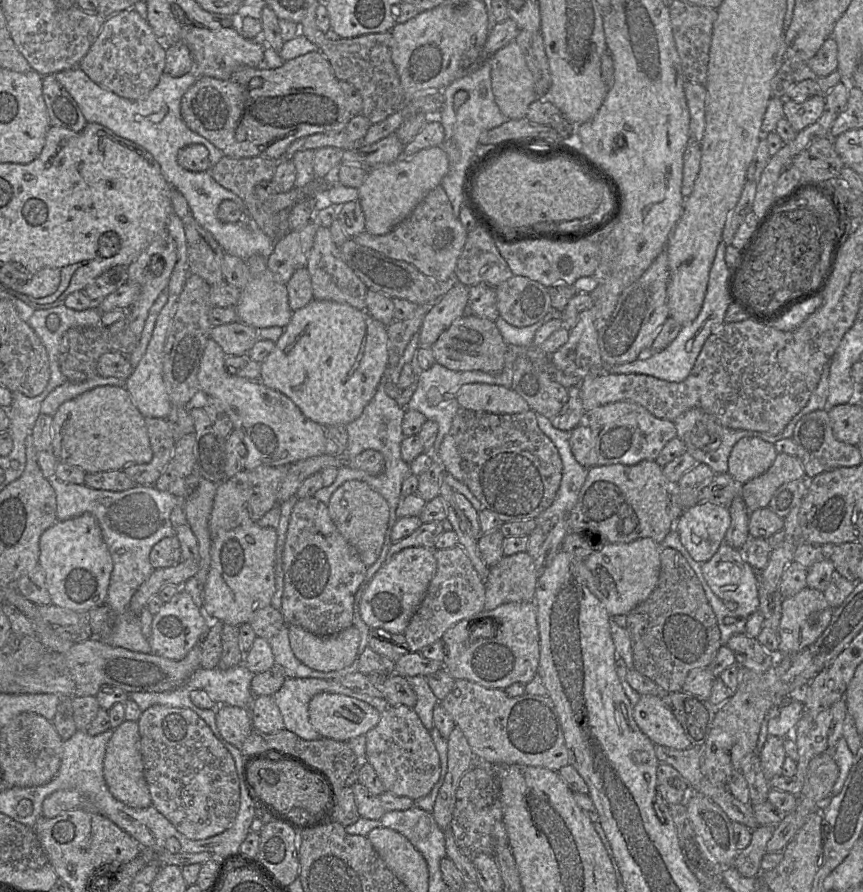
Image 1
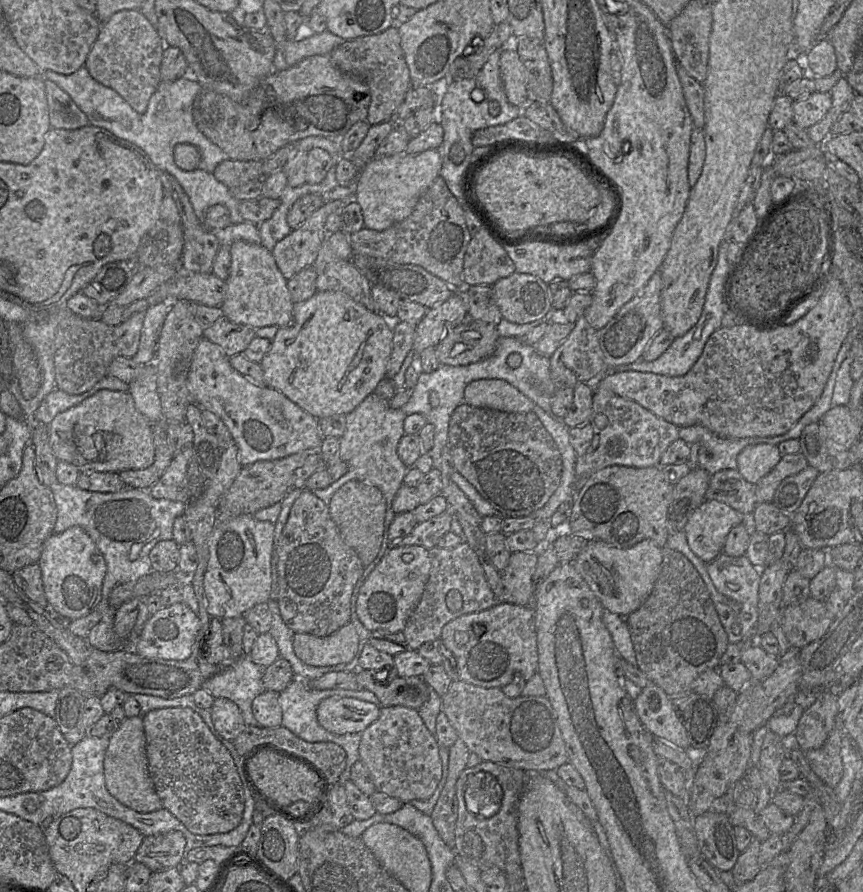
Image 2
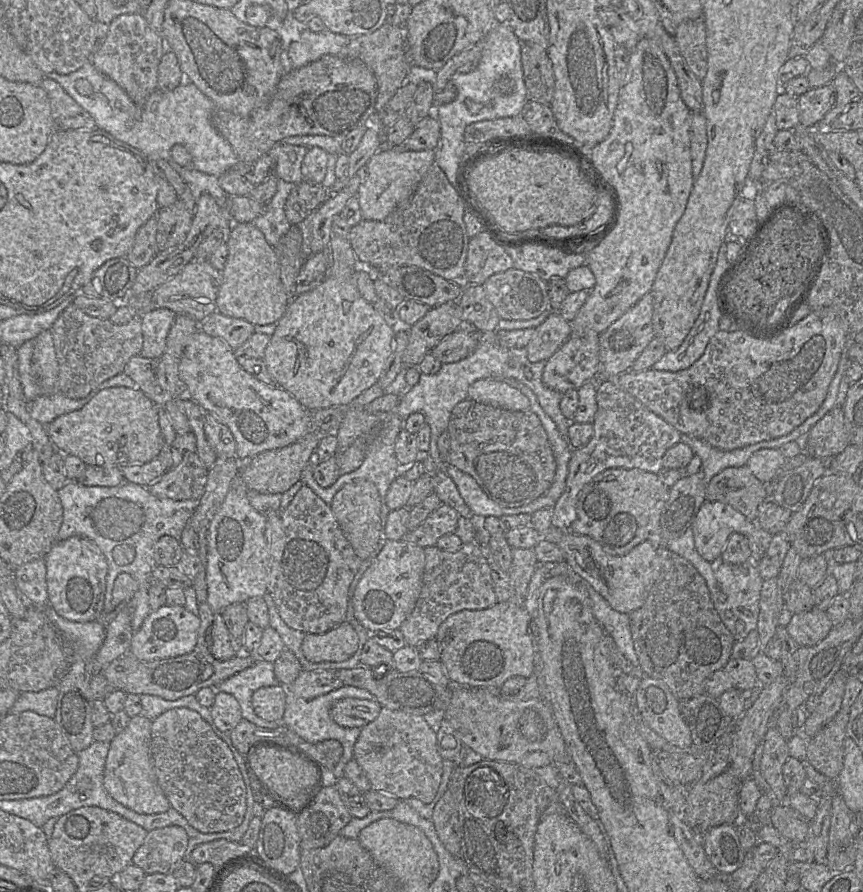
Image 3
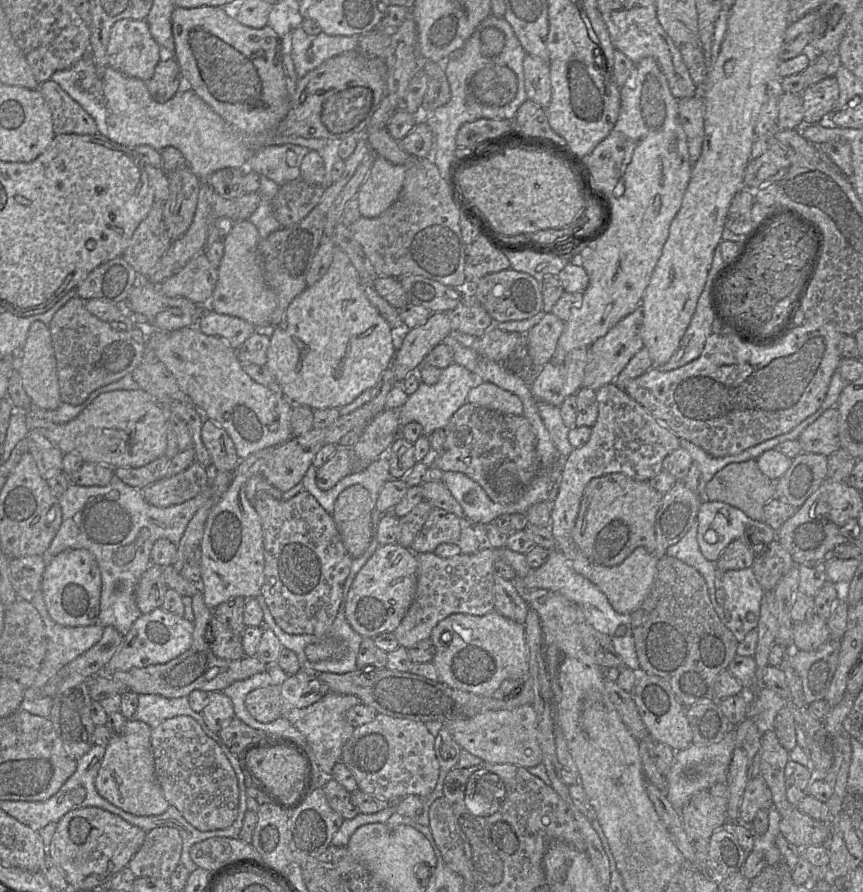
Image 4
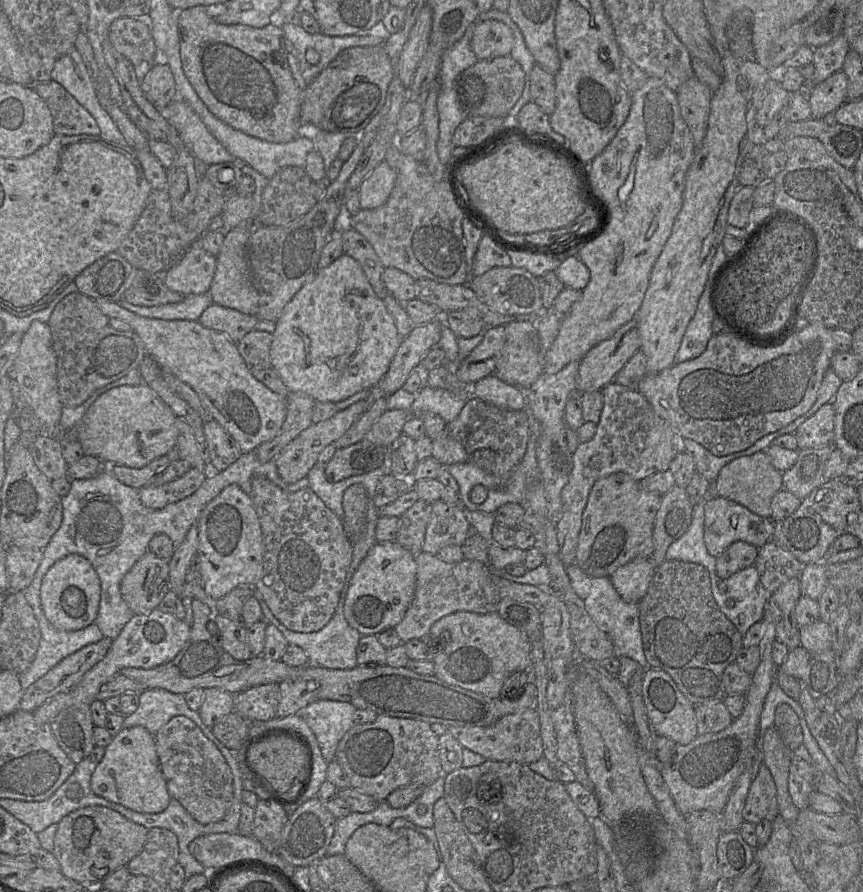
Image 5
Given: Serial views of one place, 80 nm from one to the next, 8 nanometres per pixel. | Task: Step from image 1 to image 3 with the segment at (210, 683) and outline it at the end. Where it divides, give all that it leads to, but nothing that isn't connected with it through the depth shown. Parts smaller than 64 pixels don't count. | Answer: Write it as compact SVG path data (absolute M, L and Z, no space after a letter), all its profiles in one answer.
M256 659L249 668L238 672L215 687L216 691L232 694L238 701L242 717L258 727L274 729L284 725L282 721L269 722L258 717L252 705L252 696L262 687L279 684L274 674L274 664Z

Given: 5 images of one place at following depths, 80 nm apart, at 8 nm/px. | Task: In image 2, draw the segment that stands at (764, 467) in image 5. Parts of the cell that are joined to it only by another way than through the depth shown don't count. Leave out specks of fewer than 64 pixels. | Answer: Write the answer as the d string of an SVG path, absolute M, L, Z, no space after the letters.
M725 469L711 476L705 500L723 502L743 515L751 514L757 505L755 489L755 484L748 482L737 469Z

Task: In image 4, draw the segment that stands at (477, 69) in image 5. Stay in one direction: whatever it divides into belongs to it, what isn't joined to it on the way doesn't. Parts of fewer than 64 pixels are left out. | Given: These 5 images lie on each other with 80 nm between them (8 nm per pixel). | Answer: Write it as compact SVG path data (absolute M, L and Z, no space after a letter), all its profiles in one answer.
M487 66L470 80L470 93L480 103L504 106L510 103L518 90L515 73L506 66Z

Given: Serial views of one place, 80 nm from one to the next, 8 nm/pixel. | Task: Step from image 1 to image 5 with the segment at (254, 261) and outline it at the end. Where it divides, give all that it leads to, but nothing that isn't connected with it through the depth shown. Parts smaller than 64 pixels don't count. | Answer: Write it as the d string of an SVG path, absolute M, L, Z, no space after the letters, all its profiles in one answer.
M251 223L243 224L226 233L222 248L217 255L216 271L209 292L213 303L255 316L258 310L259 292L252 282L246 257L246 243L253 227Z

